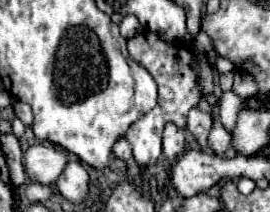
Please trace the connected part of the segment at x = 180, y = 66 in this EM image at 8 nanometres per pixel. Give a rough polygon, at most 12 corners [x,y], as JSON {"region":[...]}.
{"region":[[139,33],[129,57],[155,77],[157,105],[125,139],[155,165],[167,123],[187,125],[199,105],[195,53]]}

